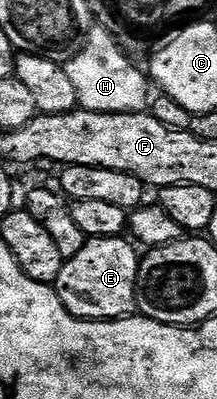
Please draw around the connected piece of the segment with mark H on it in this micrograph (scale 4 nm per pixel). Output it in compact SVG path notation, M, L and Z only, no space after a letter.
M101 24L93 28L94 31L91 29L87 33L86 44L79 54L65 63L68 80L76 90L78 106L84 110L109 114L137 114L145 111L148 106L147 75L131 62L130 57L118 47L116 40Z

